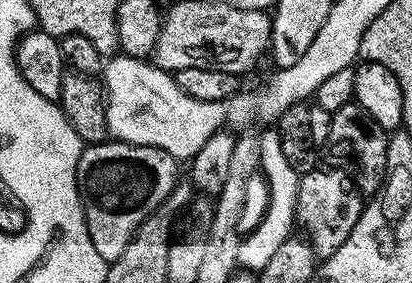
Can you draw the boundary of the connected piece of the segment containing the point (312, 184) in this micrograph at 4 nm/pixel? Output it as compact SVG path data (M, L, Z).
M316 168L298 177L295 222L300 229L301 226L305 229L303 231L304 237L307 239L309 245L313 247L313 253L317 255L318 259L324 260L329 258L335 252L339 252L339 248L343 248L343 240L347 240L347 236L351 236L351 228L355 228L362 209L363 195L361 191L357 189L352 178L341 170Z

